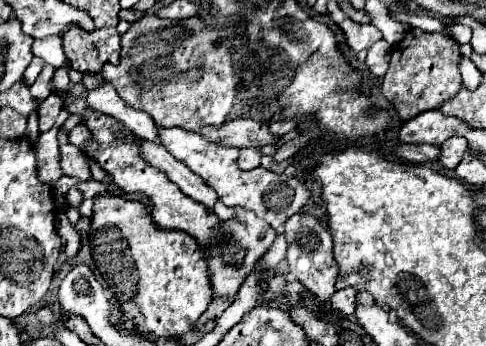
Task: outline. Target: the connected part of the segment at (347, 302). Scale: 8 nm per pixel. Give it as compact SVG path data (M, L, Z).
M344 288L344 290L334 292L334 296L330 298L330 306L336 312L352 316L354 308L356 308L356 290L354 288Z

